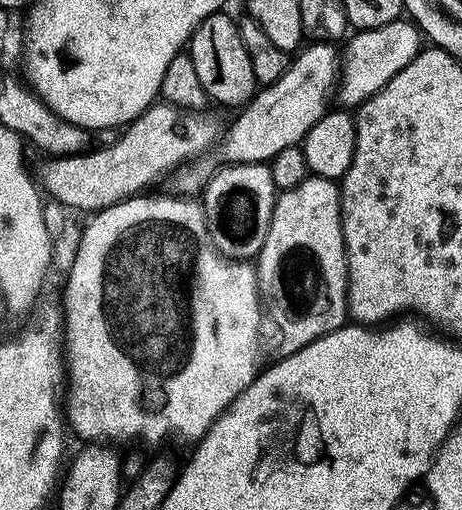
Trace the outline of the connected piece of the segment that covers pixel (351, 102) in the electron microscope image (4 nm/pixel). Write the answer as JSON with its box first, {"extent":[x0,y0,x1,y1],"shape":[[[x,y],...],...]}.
{"extent":[336,20,420,108],"shape":[[[409,20],[389,22],[375,30],[359,30],[353,36],[355,38],[346,46],[346,55],[341,55],[340,81],[336,86],[338,98],[343,102],[339,103],[346,108],[357,108],[380,92],[388,80],[400,72],[400,68],[407,66],[418,55],[420,49],[420,31]]]}

